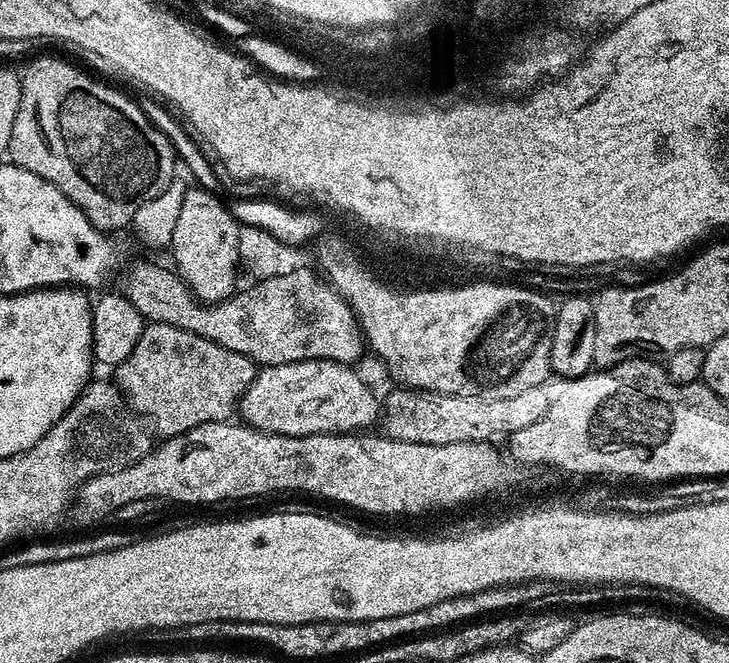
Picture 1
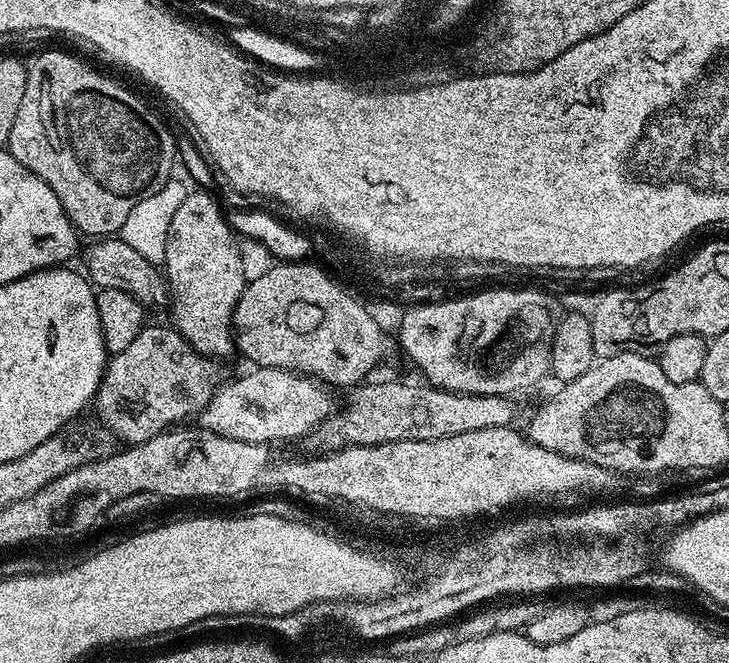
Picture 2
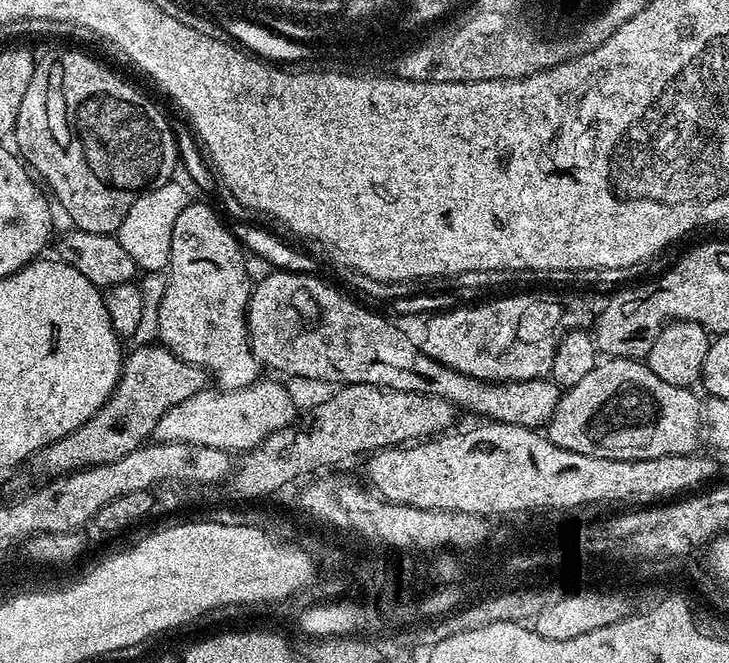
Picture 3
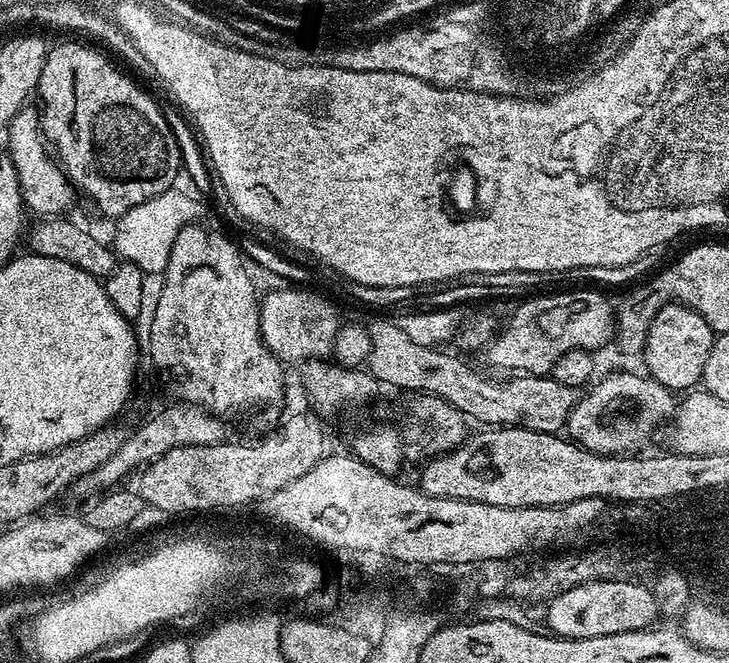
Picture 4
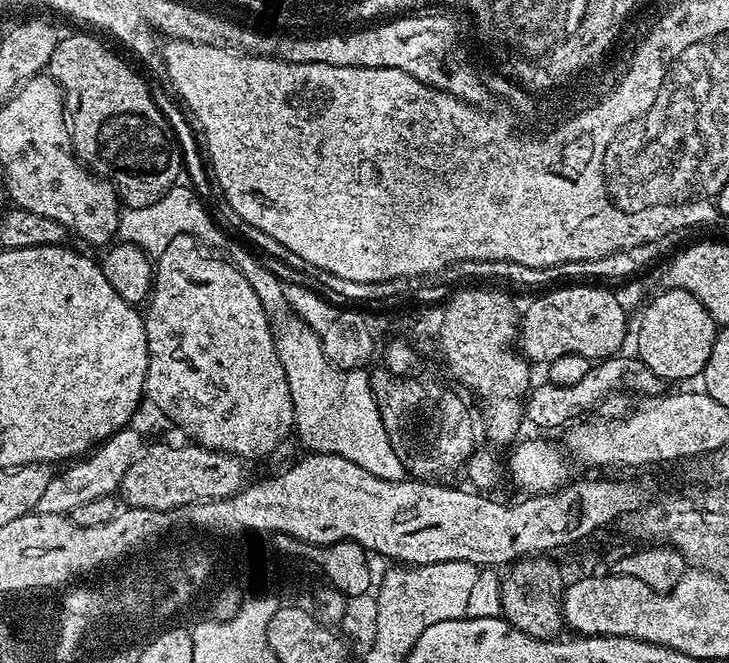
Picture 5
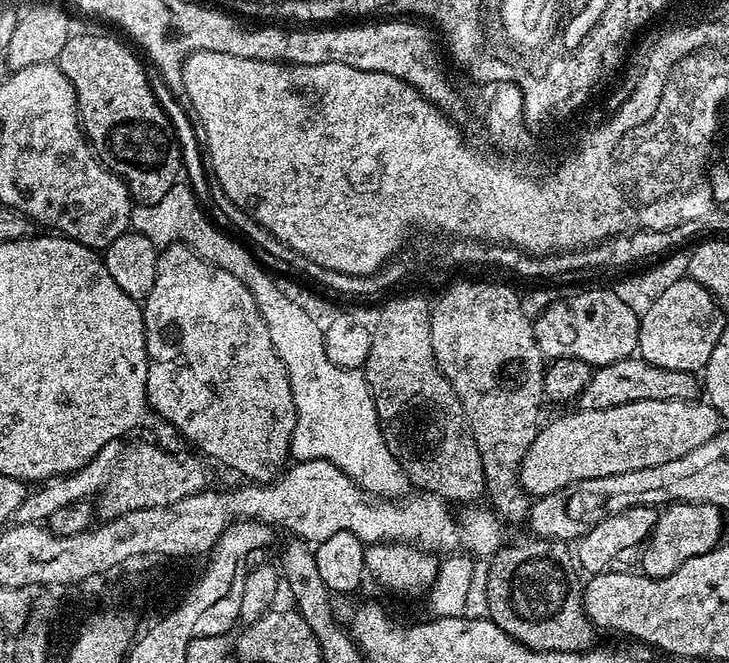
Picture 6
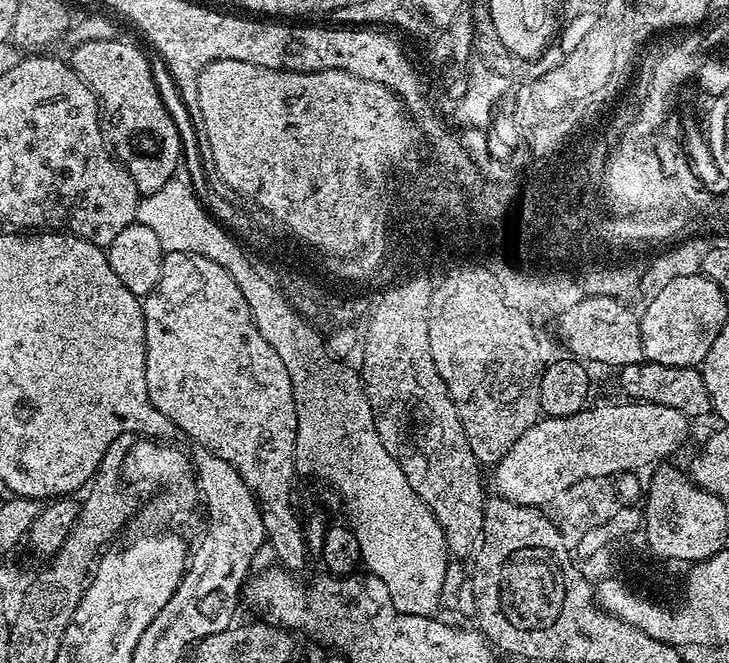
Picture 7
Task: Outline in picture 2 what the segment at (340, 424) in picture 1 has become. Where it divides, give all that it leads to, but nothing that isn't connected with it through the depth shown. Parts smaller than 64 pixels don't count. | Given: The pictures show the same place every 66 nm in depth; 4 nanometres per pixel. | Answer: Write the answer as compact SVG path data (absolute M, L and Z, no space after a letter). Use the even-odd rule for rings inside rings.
M257 368L240 376L237 380L221 383L214 398L199 413L199 427L210 430L214 434L222 434L226 438L238 438L238 442L254 442L276 446L279 440L296 440L307 432L321 427L334 411L332 396L327 387L319 379L303 375L299 372L287 372L281 368Z

